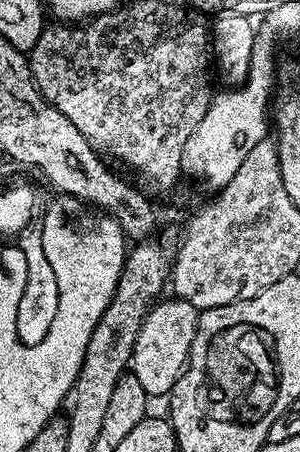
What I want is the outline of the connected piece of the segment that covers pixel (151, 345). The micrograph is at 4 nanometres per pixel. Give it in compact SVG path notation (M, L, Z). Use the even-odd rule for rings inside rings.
M177 298L159 299L154 309L146 315L144 326L134 347L132 361L132 375L139 379L140 386L144 386L147 397L169 397L173 392L176 382L182 377L186 365L190 363L192 342L196 338L200 309L192 306L192 302Z

